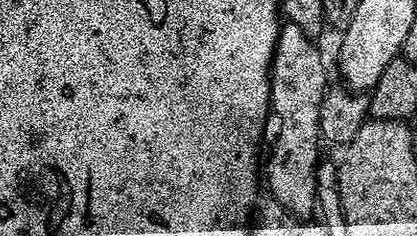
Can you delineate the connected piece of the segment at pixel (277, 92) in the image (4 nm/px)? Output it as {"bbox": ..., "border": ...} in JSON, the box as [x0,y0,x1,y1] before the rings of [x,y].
{"bbox":[268,21,330,217],"border":[[[289,21],[285,22],[280,28],[275,57],[272,58],[272,68],[269,71],[272,103],[270,109],[279,123],[276,141],[272,152],[268,155],[268,187],[272,190],[273,197],[281,203],[277,204],[285,212],[296,217],[308,217],[311,216],[311,211],[313,213],[317,210],[316,171],[322,160],[322,154],[320,154],[320,147],[322,148],[321,107],[330,80],[326,75],[324,59],[315,45],[313,38],[306,36],[298,25]]]}

